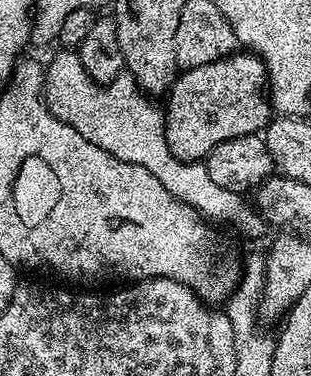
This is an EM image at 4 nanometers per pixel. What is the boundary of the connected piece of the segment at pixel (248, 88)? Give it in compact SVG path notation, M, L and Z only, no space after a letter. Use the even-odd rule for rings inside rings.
M235 52L211 64L182 71L174 79L167 95L165 135L172 154L184 162L198 162L228 139L260 133L268 125L271 106L258 94L257 88L267 76L265 64L258 55Z

